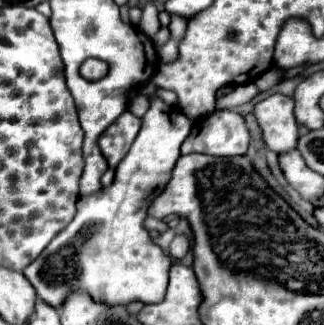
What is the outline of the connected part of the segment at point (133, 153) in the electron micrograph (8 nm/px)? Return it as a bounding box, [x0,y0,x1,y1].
[24,98,194,308]

